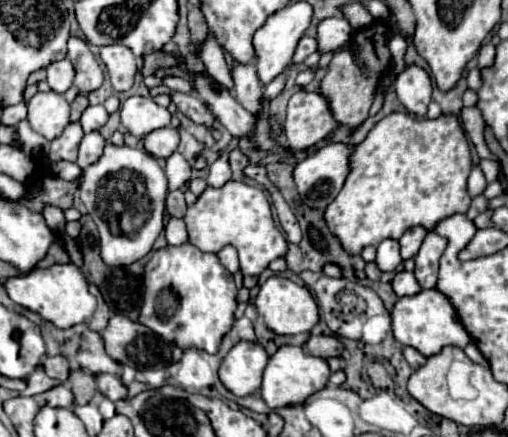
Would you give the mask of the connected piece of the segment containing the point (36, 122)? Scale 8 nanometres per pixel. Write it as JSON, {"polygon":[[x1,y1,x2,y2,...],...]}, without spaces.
{"polygon":[[55,91,33,95,33,99,27,103,27,109,27,121,31,129,49,141,57,139,69,125,69,103]]}

